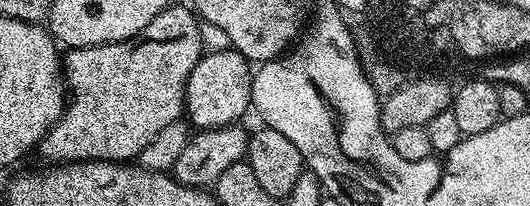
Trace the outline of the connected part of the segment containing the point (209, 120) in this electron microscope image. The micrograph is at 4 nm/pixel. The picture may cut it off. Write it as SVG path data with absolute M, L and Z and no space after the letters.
M232 49L202 54L185 86L184 114L188 122L197 129L226 128L236 124L237 118L245 110L248 112L253 102L253 73L250 60Z

